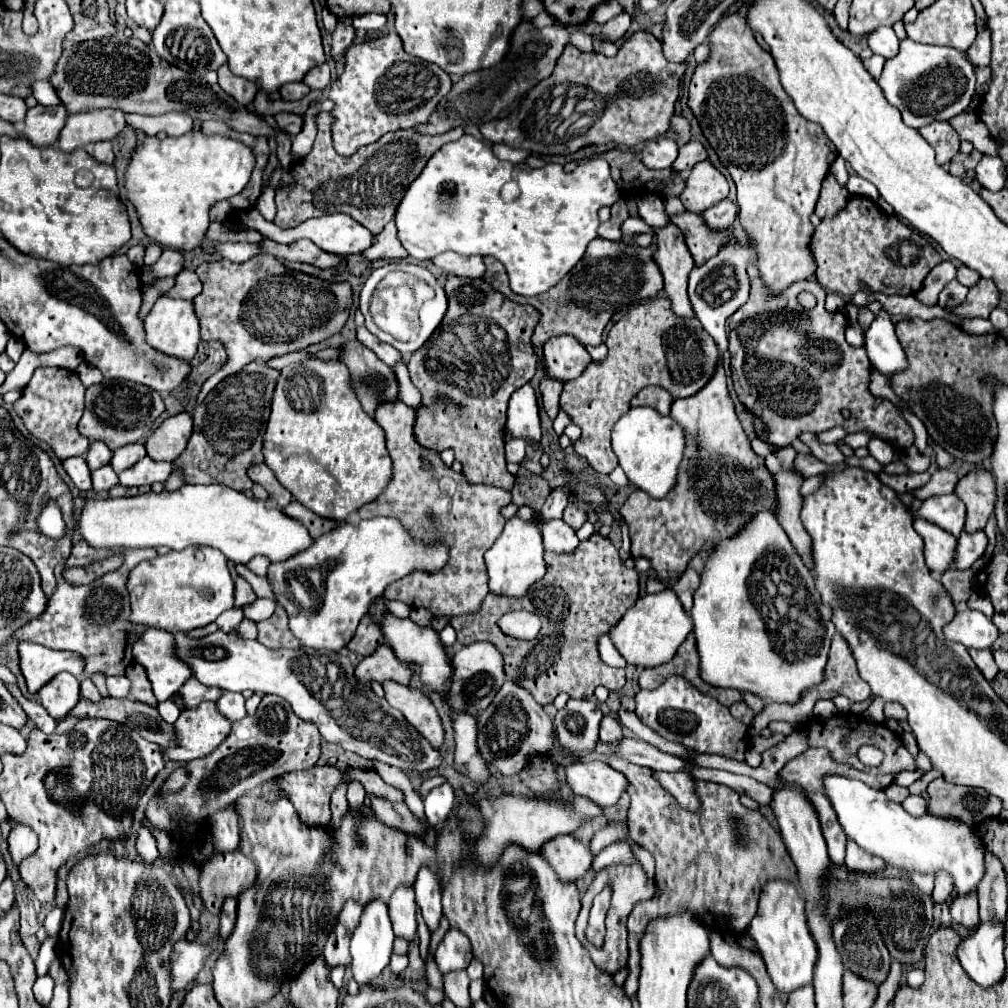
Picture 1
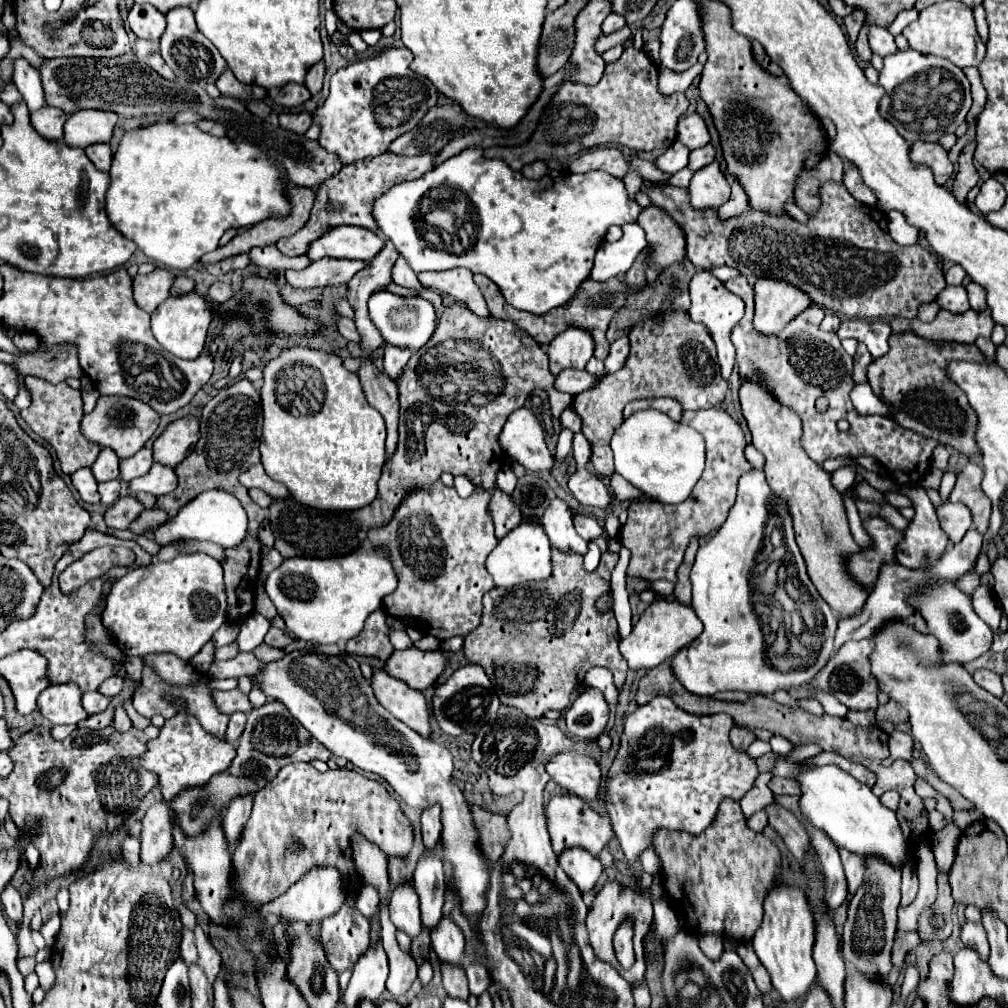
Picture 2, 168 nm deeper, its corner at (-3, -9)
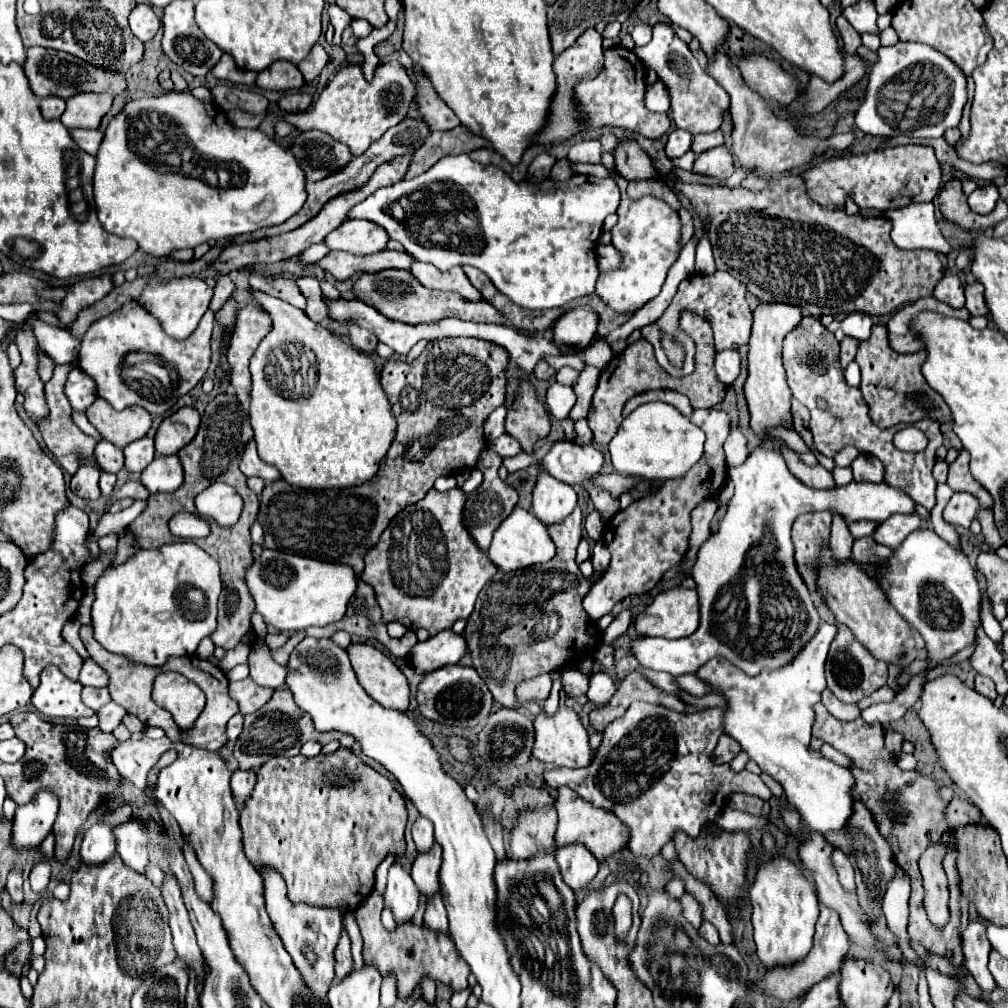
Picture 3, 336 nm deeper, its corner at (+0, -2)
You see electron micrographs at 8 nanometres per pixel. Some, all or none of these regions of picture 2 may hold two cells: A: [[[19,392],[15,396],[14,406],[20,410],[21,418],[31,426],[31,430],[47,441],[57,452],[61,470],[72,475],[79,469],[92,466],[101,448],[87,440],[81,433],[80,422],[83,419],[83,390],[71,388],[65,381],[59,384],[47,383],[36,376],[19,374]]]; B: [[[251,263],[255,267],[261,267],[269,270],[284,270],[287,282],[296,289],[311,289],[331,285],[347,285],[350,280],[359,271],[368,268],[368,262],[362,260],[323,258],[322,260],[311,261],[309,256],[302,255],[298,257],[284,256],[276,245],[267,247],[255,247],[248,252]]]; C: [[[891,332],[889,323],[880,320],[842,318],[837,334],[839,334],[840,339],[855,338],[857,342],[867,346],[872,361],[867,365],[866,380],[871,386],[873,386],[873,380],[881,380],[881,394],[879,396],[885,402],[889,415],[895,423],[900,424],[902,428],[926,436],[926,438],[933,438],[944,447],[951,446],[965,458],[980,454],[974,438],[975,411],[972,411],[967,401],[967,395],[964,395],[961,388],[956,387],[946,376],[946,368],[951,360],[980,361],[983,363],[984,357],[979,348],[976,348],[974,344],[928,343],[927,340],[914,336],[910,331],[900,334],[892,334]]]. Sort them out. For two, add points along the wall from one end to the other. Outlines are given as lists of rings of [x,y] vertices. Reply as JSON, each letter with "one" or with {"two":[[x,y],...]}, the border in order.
{"A":{"two":[[25,377],[23,382],[31,396],[31,401],[25,409],[22,408],[20,410]]},"B":{"two":[[312,261],[302,269],[288,268],[284,271]]},"C":{"two":[[892,334],[887,341],[887,351],[883,355],[872,359]]}}

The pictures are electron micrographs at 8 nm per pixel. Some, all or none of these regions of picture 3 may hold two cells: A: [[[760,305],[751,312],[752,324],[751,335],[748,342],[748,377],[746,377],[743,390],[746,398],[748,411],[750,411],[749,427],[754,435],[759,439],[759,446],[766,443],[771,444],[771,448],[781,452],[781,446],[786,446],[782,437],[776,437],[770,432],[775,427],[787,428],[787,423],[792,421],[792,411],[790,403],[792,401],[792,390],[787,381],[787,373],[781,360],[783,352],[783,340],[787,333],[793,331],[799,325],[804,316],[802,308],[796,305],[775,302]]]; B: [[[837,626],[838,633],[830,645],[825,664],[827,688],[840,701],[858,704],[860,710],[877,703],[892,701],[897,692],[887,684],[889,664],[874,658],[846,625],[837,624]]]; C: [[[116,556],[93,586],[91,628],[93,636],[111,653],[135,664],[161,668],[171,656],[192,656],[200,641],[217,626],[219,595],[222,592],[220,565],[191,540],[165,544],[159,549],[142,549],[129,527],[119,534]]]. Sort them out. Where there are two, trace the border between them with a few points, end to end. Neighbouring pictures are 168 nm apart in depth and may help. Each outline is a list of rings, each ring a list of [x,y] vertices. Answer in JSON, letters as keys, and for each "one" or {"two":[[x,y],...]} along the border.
{"A":"one","B":{"two":[[886,684],[862,697],[856,703]]},"C":{"two":[[141,549],[118,565],[108,568]]}}

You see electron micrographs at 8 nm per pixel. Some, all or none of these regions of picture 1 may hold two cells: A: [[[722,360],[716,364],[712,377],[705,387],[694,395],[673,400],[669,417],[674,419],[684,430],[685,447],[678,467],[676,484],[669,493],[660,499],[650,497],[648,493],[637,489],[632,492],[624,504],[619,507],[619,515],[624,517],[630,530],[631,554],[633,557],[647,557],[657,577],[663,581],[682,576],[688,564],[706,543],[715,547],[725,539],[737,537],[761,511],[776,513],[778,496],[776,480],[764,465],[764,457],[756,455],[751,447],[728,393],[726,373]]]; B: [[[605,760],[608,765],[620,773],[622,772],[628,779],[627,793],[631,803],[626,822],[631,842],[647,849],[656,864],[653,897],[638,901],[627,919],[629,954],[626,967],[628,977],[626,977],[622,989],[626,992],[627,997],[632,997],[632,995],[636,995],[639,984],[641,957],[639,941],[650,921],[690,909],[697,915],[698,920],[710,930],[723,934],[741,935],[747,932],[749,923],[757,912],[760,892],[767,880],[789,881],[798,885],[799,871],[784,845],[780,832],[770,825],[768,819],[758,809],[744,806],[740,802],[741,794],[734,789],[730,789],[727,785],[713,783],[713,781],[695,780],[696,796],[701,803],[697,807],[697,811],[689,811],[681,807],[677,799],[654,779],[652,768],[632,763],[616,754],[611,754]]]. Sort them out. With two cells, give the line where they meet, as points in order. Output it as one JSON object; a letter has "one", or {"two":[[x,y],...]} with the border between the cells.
{"A":"one","B":"one"}

